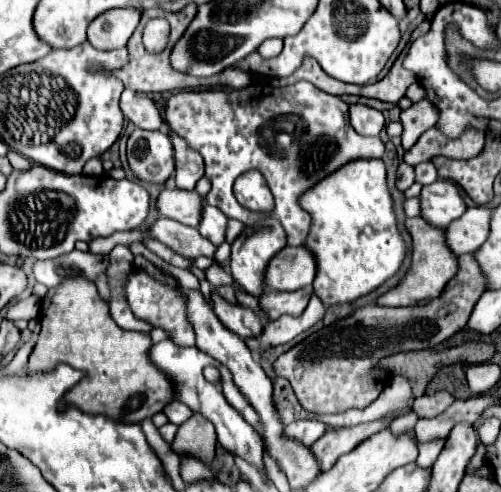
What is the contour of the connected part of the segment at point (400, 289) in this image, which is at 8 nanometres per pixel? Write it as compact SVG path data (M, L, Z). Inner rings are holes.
M414 217L414 219L406 219L404 227L408 229L410 237L412 237L412 265L406 271L406 275L402 277L402 281L386 291L384 295L380 295L376 299L376 305L384 305L384 307L404 307L404 305L418 305L430 299L436 299L444 285L454 277L454 273L458 271L458 263L456 263L456 255L446 247L444 243L444 231L436 229L428 223L424 223L422 217Z

